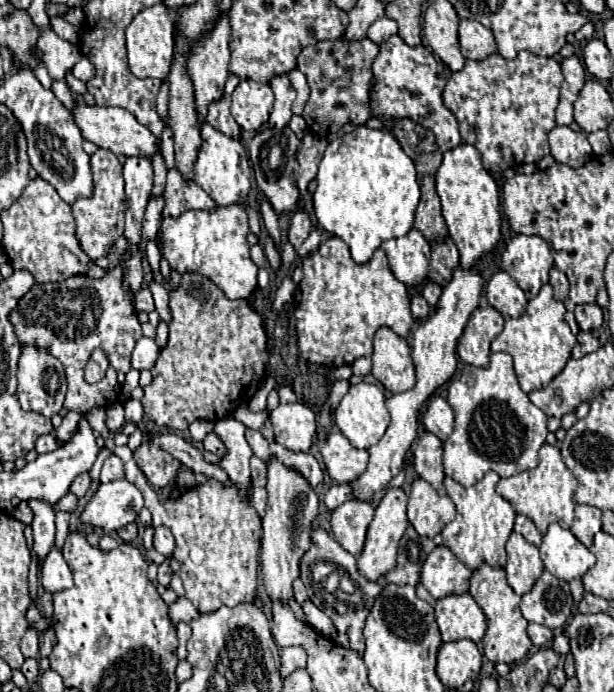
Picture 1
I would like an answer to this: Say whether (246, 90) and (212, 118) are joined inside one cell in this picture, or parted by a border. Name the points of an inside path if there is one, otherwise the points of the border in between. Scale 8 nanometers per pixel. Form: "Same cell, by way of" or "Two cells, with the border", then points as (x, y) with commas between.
Two cells, with the border (230, 96), (230, 98), (232, 99), (230, 106), (231, 115), (233, 116), (233, 119), (235, 119), (235, 121), (242, 127), (243, 133)

